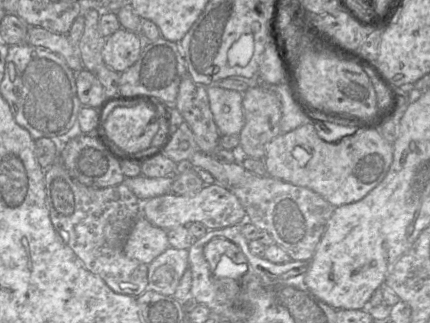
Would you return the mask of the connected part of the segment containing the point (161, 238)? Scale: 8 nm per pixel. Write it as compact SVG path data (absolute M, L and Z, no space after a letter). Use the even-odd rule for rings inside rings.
M140 215L124 243L123 250L129 258L149 265L168 247L170 245L167 231L151 224L143 215Z

